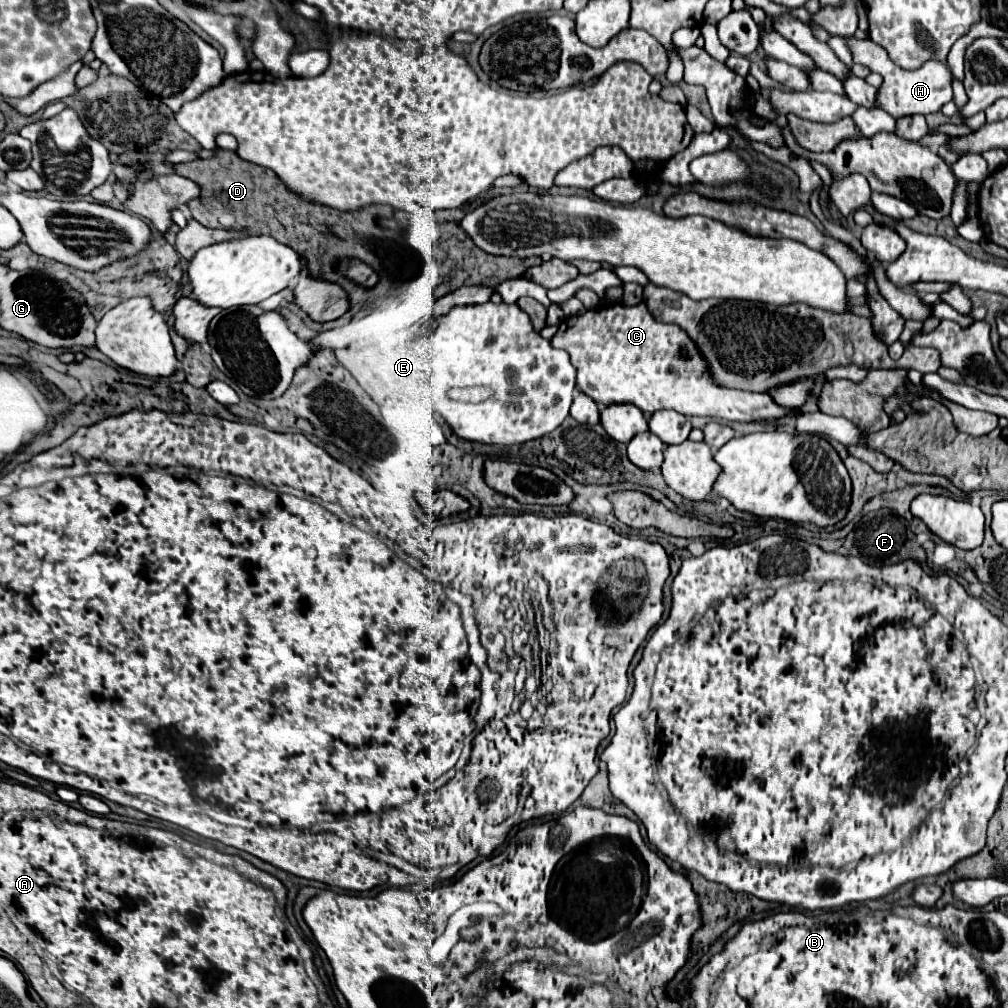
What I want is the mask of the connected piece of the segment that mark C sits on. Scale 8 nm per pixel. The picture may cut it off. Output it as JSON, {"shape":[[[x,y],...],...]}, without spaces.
{"shape":[[[613,302],[597,310],[591,308],[581,316],[569,316],[559,324],[551,344],[569,352],[577,368],[579,390],[589,394],[599,406],[629,402],[649,414],[667,408],[685,416],[709,416],[737,422],[775,420],[801,414],[799,408],[777,404],[769,392],[731,390],[715,384],[703,352],[689,334],[677,324],[655,322],[645,302],[635,306]]]}

